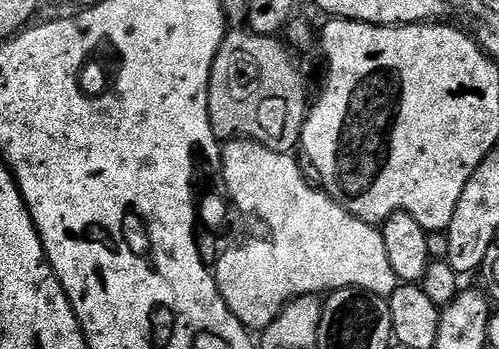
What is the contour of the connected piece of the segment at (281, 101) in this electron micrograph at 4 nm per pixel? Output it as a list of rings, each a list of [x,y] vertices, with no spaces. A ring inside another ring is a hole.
[[[249,28],[232,29],[225,37],[217,56],[213,60],[209,80],[209,120],[211,133],[216,139],[250,140],[259,142],[270,150],[291,152],[300,145],[303,125],[309,113],[307,86],[303,74],[295,63],[296,55],[286,41],[269,34],[254,34]]]

